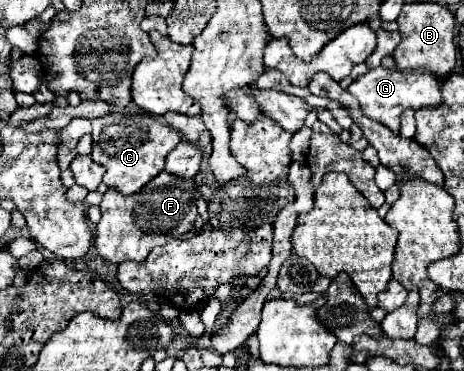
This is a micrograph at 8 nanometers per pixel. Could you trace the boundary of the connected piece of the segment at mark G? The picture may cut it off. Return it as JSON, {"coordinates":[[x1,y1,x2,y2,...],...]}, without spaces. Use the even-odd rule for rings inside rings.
{"coordinates":[[379,66,379,68,369,70,367,74,359,76,347,90,359,100,361,112,367,118,385,124,395,134,399,134,399,116,401,116,403,110,407,110,407,108,411,108,411,110,437,108,439,104,443,104,441,84,443,84,443,78,433,74,429,68,397,70,397,68]]}

